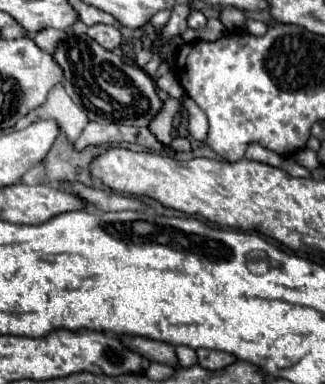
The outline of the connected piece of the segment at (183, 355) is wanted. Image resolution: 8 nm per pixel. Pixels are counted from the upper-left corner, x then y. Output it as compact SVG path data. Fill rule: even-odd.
M178 346L176 356L178 356L180 368L188 368L188 366L194 366L198 362L198 356L196 356L194 350L190 350L190 346Z

